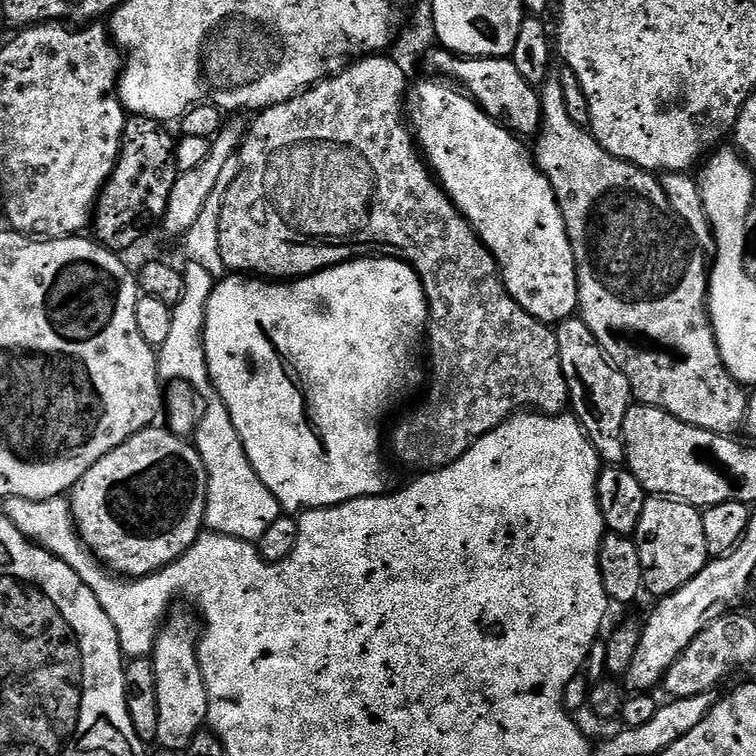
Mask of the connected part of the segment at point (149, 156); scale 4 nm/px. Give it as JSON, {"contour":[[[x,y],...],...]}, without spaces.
{"contour":[[[129,115],[124,125],[124,141],[112,177],[104,184],[94,209],[95,239],[117,254],[132,248],[152,227],[164,219],[170,190],[178,175],[176,167],[177,141],[165,125],[154,118]]]}

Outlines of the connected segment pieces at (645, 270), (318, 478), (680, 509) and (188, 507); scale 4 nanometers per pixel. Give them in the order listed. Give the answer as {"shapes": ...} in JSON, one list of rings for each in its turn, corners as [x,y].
{"shapes":[[[[552,74],[545,84],[539,89],[540,93],[540,130],[535,137],[534,159],[540,173],[550,182],[550,186],[556,195],[556,201],[560,204],[562,218],[566,222],[566,230],[570,238],[572,253],[576,259],[576,285],[578,286],[579,319],[590,326],[590,334],[598,338],[602,350],[607,354],[609,360],[615,364],[617,370],[626,374],[630,382],[630,390],[633,397],[641,404],[647,404],[650,408],[660,408],[666,414],[678,418],[695,428],[710,430],[721,434],[736,434],[736,431],[745,427],[748,419],[748,392],[745,385],[738,383],[726,370],[722,362],[722,354],[718,354],[718,342],[714,338],[712,320],[708,316],[708,273],[709,265],[704,264],[705,249],[696,243],[684,223],[677,218],[666,194],[662,190],[659,179],[651,172],[645,172],[637,164],[631,164],[625,160],[619,160],[614,154],[610,154],[599,144],[596,137],[583,124],[576,124],[570,118],[566,110],[566,102],[562,98],[562,86],[559,75]]],[[[362,256],[291,282],[269,282],[248,274],[228,274],[221,284],[219,281],[213,287],[210,302],[206,306],[204,327],[204,349],[210,378],[226,410],[230,410],[234,430],[238,430],[238,438],[242,438],[250,466],[254,466],[258,478],[262,478],[285,513],[300,514],[309,508],[333,508],[363,496],[382,496],[389,491],[384,460],[380,457],[380,423],[391,404],[398,403],[420,383],[425,383],[426,368],[420,365],[420,355],[423,357],[426,352],[428,321],[428,299],[420,275],[405,260],[398,260],[394,256]]],[[[649,495],[646,506],[642,506],[642,518],[638,522],[634,539],[638,546],[638,558],[642,558],[644,592],[652,595],[652,598],[668,596],[672,592],[677,592],[682,586],[686,586],[686,582],[690,582],[690,578],[698,575],[708,565],[710,559],[706,546],[706,533],[702,530],[701,509],[667,496]]],[[[149,426],[143,428],[141,432],[134,434],[126,442],[122,442],[122,446],[110,450],[110,454],[106,454],[106,458],[98,458],[98,462],[94,462],[94,466],[90,466],[90,470],[86,470],[86,474],[82,474],[82,478],[70,493],[70,507],[72,517],[76,520],[76,531],[84,539],[85,544],[96,553],[97,557],[113,573],[119,574],[124,578],[148,576],[152,572],[158,572],[160,569],[165,568],[166,565],[172,564],[182,554],[186,554],[186,550],[190,550],[190,546],[194,546],[194,542],[200,537],[201,531],[204,528],[204,515],[206,514],[206,502],[208,501],[206,466],[202,462],[196,445],[191,439],[176,436],[174,433],[169,432],[167,427],[156,427]]]]}

